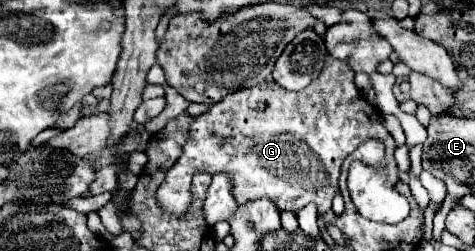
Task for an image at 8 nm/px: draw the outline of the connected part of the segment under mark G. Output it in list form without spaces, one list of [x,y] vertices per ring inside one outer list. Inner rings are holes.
[[[327,56],[319,78],[301,90],[301,94],[289,94],[269,80],[227,94],[221,102],[209,106],[191,122],[189,140],[183,144],[181,158],[157,190],[159,206],[167,212],[187,212],[191,178],[199,172],[209,172],[229,174],[233,198],[237,198],[239,204],[267,196],[281,212],[299,212],[305,204],[315,202],[319,214],[323,214],[331,208],[331,198],[337,192],[343,160],[369,138],[377,138],[385,144],[389,180],[399,182],[393,158],[395,142],[381,124],[377,108],[369,104],[353,84],[353,76],[355,72],[347,62]],[[259,102],[265,104],[263,110],[257,110]]]

